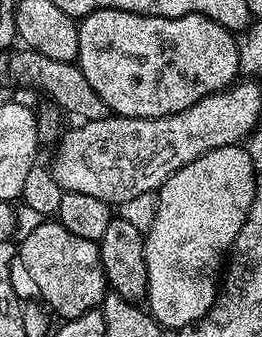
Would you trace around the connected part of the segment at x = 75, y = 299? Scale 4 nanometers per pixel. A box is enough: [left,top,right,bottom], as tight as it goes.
[19,221,107,320]

